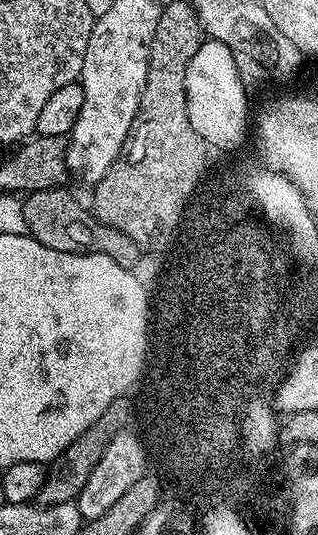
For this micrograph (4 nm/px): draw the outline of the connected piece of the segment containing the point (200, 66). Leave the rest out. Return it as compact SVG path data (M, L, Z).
M206 38L199 50L195 50L185 74L185 98L189 101L189 108L193 108L192 117L203 122L205 136L209 136L209 140L217 140L217 144L237 144L241 124L251 122L251 98L241 89L241 84L235 82L233 62L236 58L223 42Z

